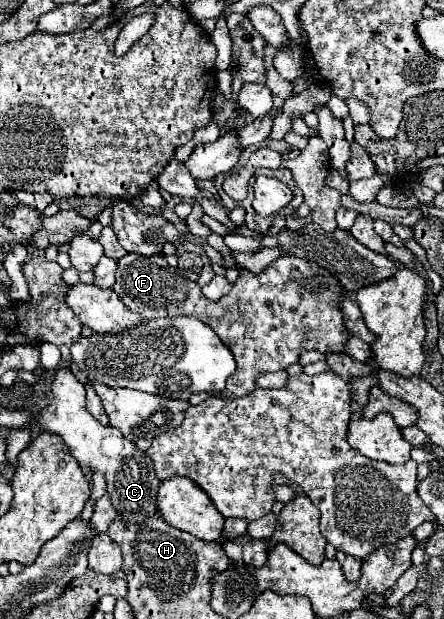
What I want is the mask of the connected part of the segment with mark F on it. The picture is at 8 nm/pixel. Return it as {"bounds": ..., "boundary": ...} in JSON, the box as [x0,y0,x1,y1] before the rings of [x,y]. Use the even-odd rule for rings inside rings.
{"bounds":[112,252,350,400],"boundary":[[[132,252],[122,256],[112,288],[144,320],[188,316],[208,324],[232,350],[238,366],[224,394],[220,394],[224,400],[248,396],[256,388],[260,374],[288,368],[298,362],[302,350],[342,352],[350,340],[350,332],[344,328],[344,316],[340,316],[340,296],[346,292],[340,280],[324,272],[318,264],[293,255],[274,260],[260,274],[242,268],[232,290],[218,302],[206,298],[200,286],[164,262],[162,254],[146,258]]]}

